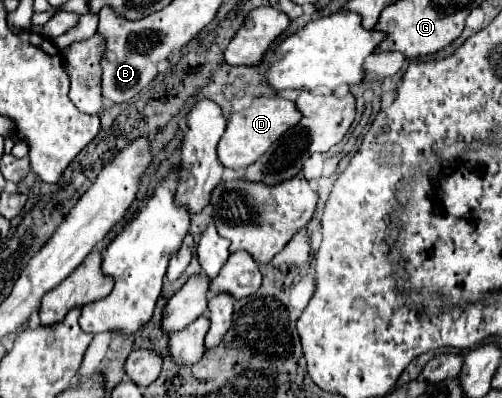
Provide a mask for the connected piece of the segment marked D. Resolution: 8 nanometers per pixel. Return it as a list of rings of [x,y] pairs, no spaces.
[[[258,96],[252,100],[252,104],[242,110],[232,114],[232,118],[228,120],[228,128],[218,144],[218,158],[226,168],[246,168],[250,164],[254,164],[288,128],[292,128],[294,124],[298,124],[300,120],[300,112],[296,108],[296,104],[292,100],[284,100],[280,96]]]

